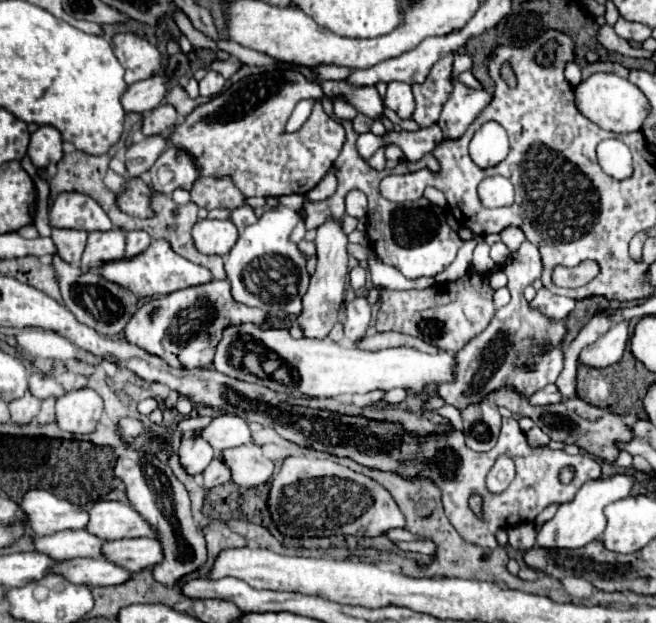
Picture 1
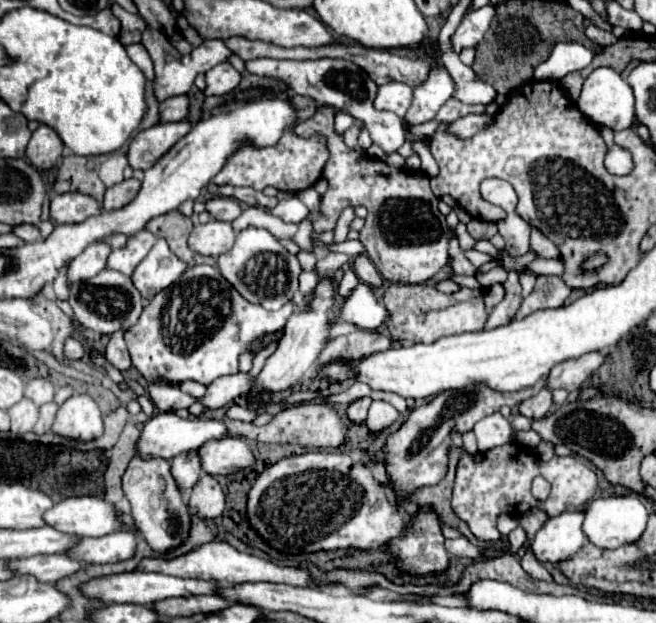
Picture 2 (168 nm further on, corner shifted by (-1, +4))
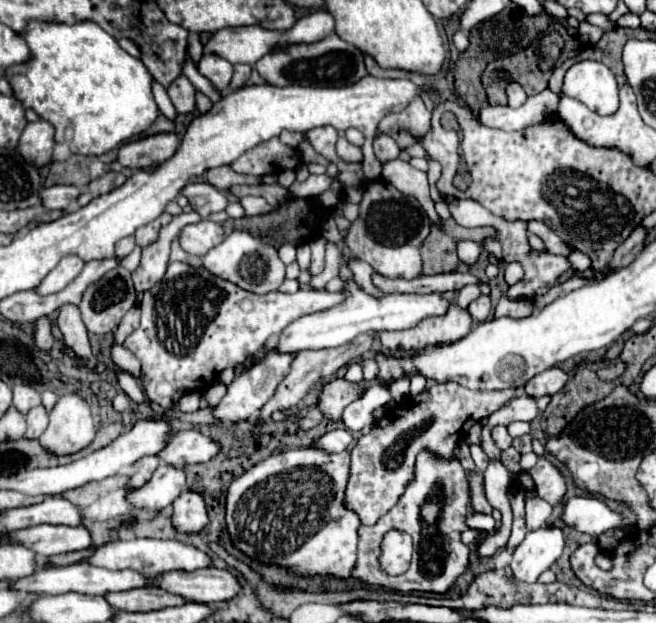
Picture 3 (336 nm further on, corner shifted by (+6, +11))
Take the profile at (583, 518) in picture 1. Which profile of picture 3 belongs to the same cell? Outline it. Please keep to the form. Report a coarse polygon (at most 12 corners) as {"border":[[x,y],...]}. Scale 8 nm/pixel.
{"border":[[560,528],[530,530],[512,552],[512,574],[536,582],[562,554]]}

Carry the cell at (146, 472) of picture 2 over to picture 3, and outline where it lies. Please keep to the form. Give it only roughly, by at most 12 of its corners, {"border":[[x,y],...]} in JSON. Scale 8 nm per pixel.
{"border":[[158,456],[138,460],[132,486],[142,486],[158,466]]}

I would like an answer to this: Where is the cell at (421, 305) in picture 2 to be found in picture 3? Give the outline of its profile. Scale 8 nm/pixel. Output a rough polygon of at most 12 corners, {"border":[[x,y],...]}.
{"border":[[454,292],[446,316],[416,328],[380,332],[388,350],[420,352],[462,340],[472,318],[460,310]]}

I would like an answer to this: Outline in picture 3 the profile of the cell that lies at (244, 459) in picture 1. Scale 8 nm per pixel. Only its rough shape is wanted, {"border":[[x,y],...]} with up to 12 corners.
{"border":[[196,430],[174,432],[158,452],[164,464],[208,462],[218,444]]}

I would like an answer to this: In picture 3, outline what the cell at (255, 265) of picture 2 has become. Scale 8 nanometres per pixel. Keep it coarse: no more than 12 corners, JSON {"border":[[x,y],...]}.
{"border":[[232,232],[202,258],[210,274],[256,294],[284,282],[274,246]]}

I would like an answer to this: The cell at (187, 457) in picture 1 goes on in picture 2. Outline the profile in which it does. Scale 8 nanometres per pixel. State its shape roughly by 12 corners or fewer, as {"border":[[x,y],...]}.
{"border":[[197,451],[171,459],[171,473],[181,489],[201,477]]}

